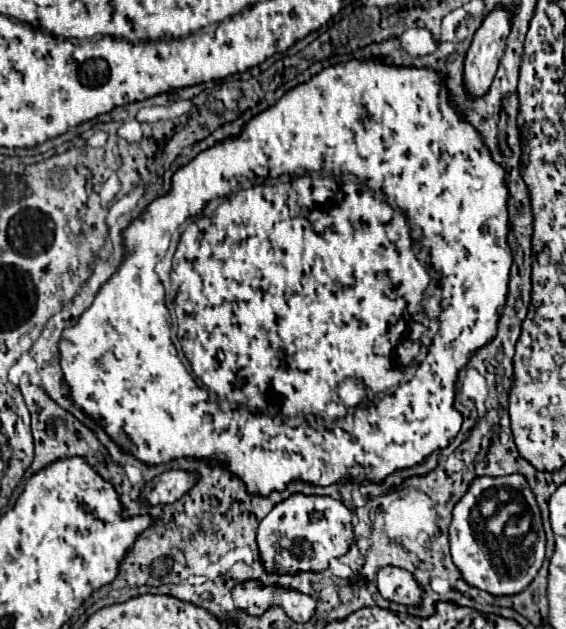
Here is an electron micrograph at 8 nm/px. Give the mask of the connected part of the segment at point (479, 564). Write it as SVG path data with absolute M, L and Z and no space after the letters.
M511 474L503 478L475 478L475 482L469 486L469 492L457 502L453 510L449 542L453 562L471 588L485 590L493 596L515 596L525 590L525 586L533 582L545 560L545 532L541 524L541 514L533 492L527 488L527 480L521 474Z

